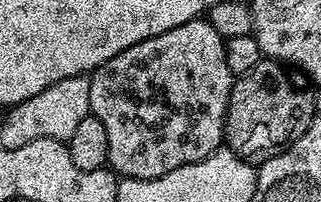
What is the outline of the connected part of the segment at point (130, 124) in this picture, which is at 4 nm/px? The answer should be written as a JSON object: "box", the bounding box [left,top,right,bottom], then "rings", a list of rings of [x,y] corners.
{"box":[89,19,234,182],"rings":[[[195,19],[184,23],[180,27],[172,27],[172,31],[164,31],[160,35],[152,35],[132,47],[128,51],[120,51],[120,55],[112,55],[108,63],[104,63],[89,74],[90,79],[90,111],[92,116],[104,123],[104,131],[108,131],[108,165],[119,178],[129,179],[131,182],[140,179],[156,179],[160,175],[168,175],[168,171],[176,171],[176,167],[184,167],[188,163],[202,161],[208,155],[212,155],[220,148],[224,141],[226,127],[226,108],[230,92],[234,86],[234,73],[228,71],[228,59],[226,58],[226,42],[216,27],[208,19]]]}

